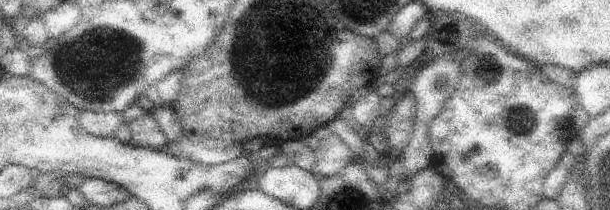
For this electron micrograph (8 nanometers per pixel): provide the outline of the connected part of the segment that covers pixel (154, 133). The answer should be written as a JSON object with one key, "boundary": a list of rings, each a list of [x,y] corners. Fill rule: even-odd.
{"boundary":[[[147,111],[138,118],[128,122],[132,133],[130,143],[134,146],[167,151],[167,136],[161,131],[159,124],[154,118],[153,111]]]}

